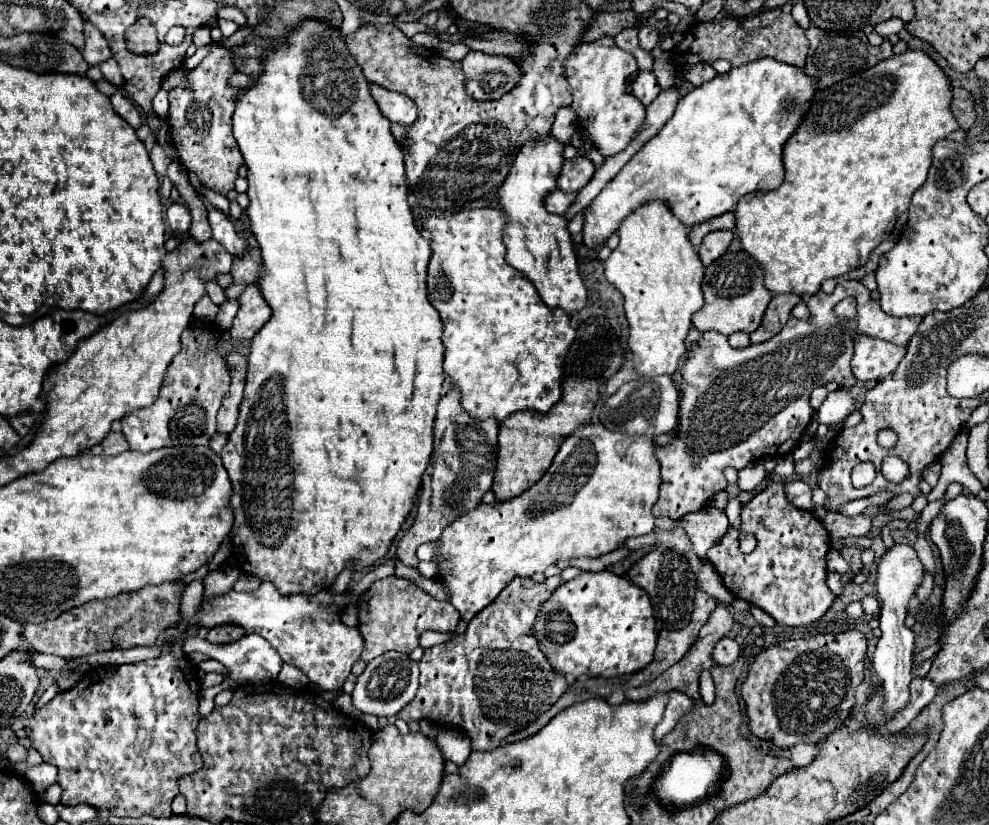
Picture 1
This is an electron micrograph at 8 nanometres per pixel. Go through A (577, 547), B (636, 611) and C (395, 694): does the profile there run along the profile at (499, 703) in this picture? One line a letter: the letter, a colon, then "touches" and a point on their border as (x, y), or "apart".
A: touches (497, 595)
B: touches (537, 641)
C: touches (417, 689)

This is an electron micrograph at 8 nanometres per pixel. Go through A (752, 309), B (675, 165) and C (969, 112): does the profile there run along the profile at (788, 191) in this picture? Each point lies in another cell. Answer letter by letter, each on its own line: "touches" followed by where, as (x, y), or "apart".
A: touches (762, 267)
B: touches (782, 157)
C: touches (951, 109)

